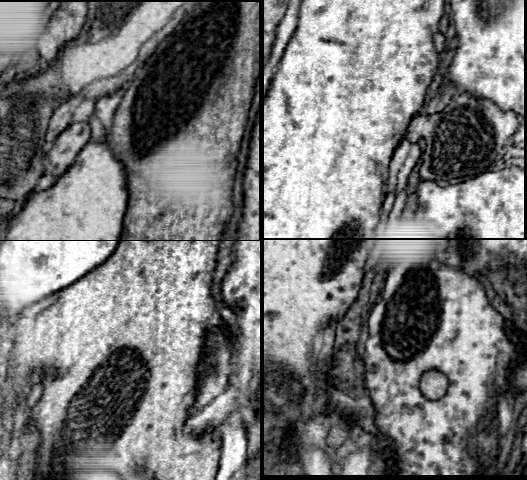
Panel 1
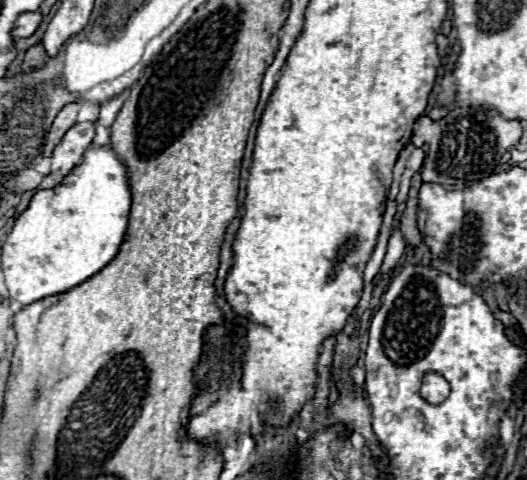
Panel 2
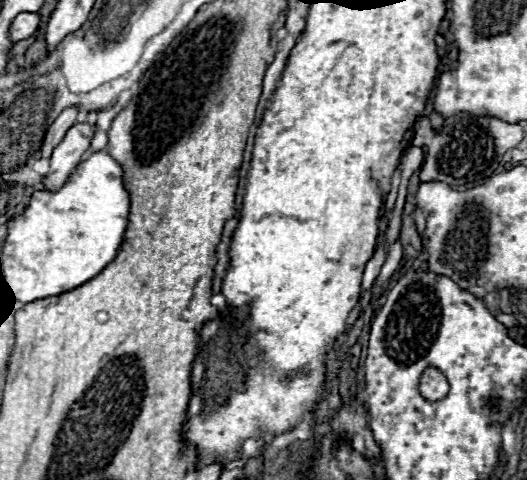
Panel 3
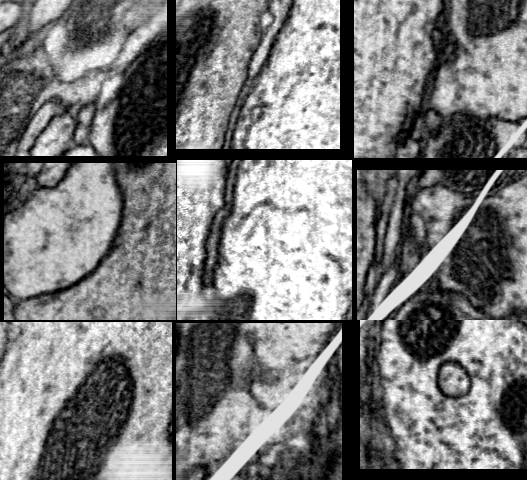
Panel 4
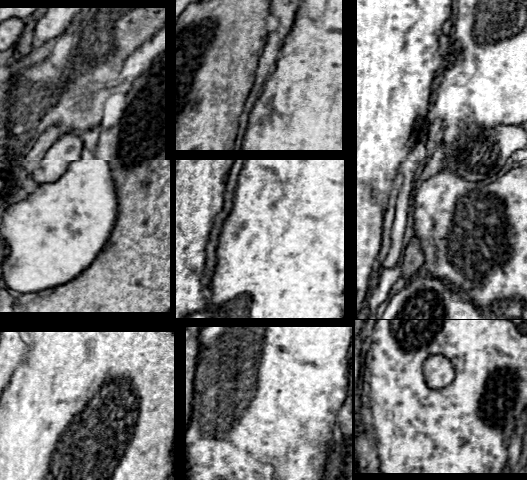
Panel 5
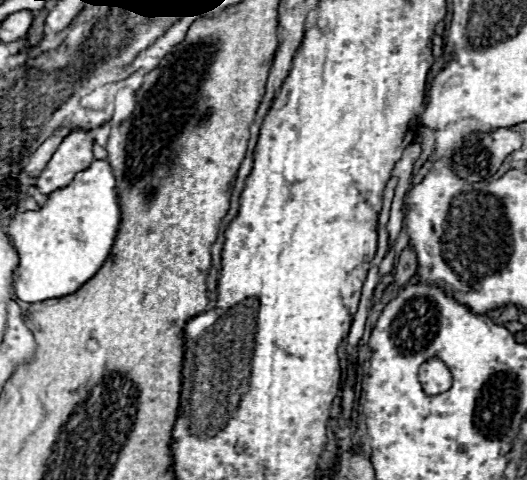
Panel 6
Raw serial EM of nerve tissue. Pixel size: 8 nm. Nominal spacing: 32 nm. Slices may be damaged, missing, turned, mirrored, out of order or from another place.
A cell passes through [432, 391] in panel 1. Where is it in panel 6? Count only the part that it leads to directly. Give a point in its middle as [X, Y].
[435, 378]

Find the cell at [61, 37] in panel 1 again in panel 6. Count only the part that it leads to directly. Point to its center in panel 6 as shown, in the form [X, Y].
[60, 18]

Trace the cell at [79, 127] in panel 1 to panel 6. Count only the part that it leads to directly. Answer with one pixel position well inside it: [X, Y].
[76, 154]

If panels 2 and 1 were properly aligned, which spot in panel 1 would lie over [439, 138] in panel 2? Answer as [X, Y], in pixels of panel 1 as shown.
[435, 135]

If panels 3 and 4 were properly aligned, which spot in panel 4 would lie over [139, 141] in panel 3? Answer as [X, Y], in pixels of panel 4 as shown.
[123, 131]

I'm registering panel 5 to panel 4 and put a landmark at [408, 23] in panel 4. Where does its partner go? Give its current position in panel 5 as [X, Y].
[415, 28]

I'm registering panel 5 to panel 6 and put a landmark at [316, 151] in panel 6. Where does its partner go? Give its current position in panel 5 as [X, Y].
[306, 140]

